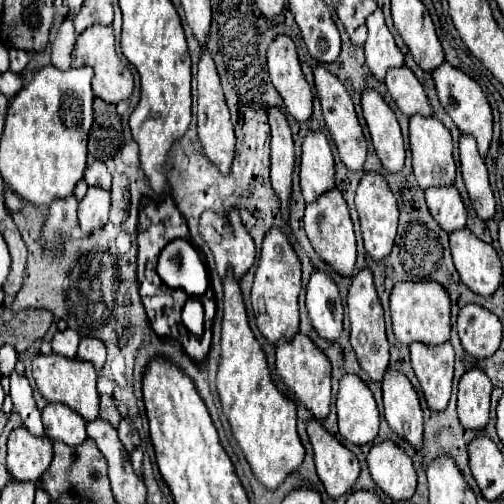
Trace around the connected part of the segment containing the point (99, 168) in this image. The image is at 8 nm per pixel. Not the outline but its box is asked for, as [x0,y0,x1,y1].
[85,162,111,190]

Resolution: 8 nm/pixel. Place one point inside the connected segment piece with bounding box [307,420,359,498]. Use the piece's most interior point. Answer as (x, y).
(338, 469)

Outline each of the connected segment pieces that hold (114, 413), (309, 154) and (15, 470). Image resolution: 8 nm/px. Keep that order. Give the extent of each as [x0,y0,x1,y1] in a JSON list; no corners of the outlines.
[[99,396,121,428],[299,132,335,204],[7,426,51,482]]

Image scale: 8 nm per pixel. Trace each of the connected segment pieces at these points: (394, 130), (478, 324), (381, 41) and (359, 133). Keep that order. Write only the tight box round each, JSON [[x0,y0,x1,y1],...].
[[361,88,405,174],[457,304,501,358],[365,8,403,82],[315,68,367,172]]

